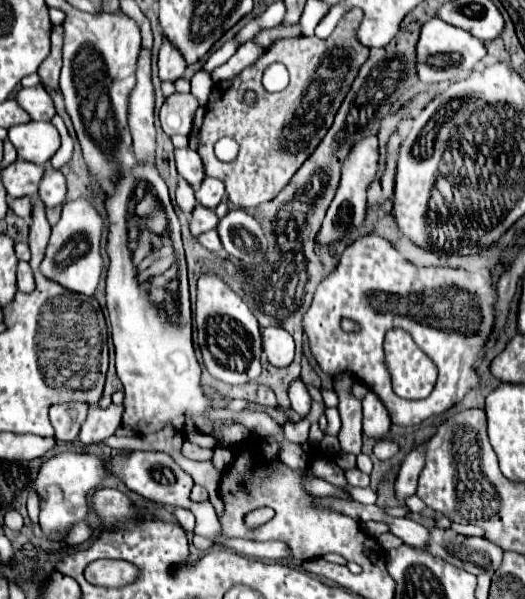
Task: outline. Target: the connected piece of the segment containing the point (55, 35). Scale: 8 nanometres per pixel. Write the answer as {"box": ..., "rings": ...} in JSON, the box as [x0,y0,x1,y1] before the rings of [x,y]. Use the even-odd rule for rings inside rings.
{"box":[38,26,62,88],"rings":[[[54,26],[52,28],[52,50],[38,68],[42,84],[58,88],[60,68],[62,68],[62,26]]]}

